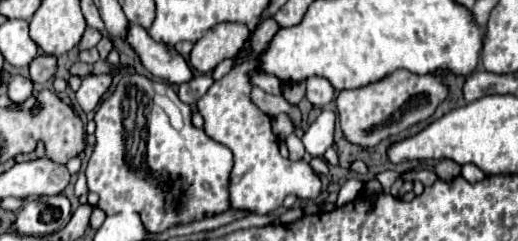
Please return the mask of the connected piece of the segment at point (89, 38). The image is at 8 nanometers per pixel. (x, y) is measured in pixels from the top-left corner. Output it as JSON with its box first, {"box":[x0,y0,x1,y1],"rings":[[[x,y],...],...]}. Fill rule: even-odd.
{"box":[80,27,102,49],"rings":[[[86,27],[86,33],[80,41],[80,49],[90,49],[90,47],[96,47],[98,41],[102,39],[102,33],[98,29],[92,29],[92,27]]]}

